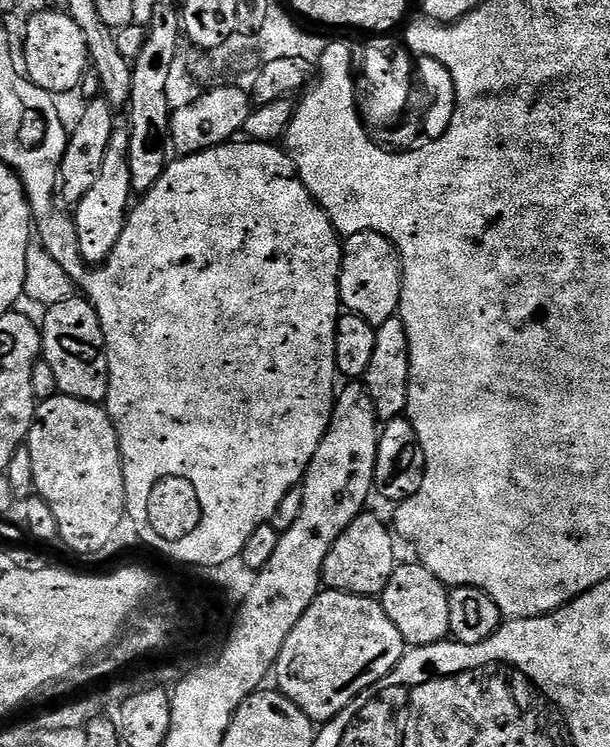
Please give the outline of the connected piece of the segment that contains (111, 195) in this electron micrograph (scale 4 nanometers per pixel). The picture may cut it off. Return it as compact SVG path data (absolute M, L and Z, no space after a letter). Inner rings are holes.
M122 124L112 129L110 145L106 150L105 161L102 162L101 173L94 182L93 189L80 200L74 210L76 221L76 241L84 263L89 266L103 264L106 257L118 246L118 238L122 238L124 224L132 202L132 183L130 182L129 164L129 132Z

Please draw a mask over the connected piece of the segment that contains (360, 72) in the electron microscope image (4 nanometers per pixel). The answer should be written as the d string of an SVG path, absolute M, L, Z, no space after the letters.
M407 26L393 31L391 34L376 34L364 45L353 47L350 66L351 90L354 91L354 112L360 123L360 132L371 149L378 154L390 156L394 160L402 160L424 152L424 147L431 147L432 138L428 136L428 116L432 110L432 94L422 74L422 52L410 38Z

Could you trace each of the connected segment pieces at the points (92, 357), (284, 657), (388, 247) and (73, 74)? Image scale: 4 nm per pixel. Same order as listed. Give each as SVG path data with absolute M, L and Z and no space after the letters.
M73 294L65 301L47 307L40 328L40 347L42 358L54 370L54 379L58 381L57 393L61 396L78 398L82 402L103 405L108 399L108 343L102 334L102 322L87 298Z
M321 590L310 602L310 606L298 618L298 626L290 630L290 638L282 646L276 659L274 669L275 687L281 696L294 702L317 725L323 726L333 720L338 713L346 710L362 690L373 688L386 674L398 666L404 657L406 645L402 634L398 634L398 626L386 618L386 610L380 605L379 599L370 596L355 596L349 592Z
M363 232L362 234L354 234L353 236L349 236L343 241L342 247L344 249L344 257L340 263L341 305L343 305L343 307L347 309L349 313L351 313L351 315L366 318L366 322L370 322L374 325L386 322L391 318L391 316L397 315L402 307L402 297L404 295L404 264L400 260L400 251L397 250L397 248L395 248L395 246L393 246L392 243L387 240L387 238L385 238L382 234L378 234L377 232Z
M61 10L61 12L36 12L28 20L28 29L24 32L24 60L22 56L22 68L26 73L29 80L32 80L38 85L42 90L51 92L53 94L61 94L60 92L73 92L75 93L80 87L84 73L89 71L90 61L87 48L86 35L82 32L81 27L78 26L74 18L69 16L67 11Z

